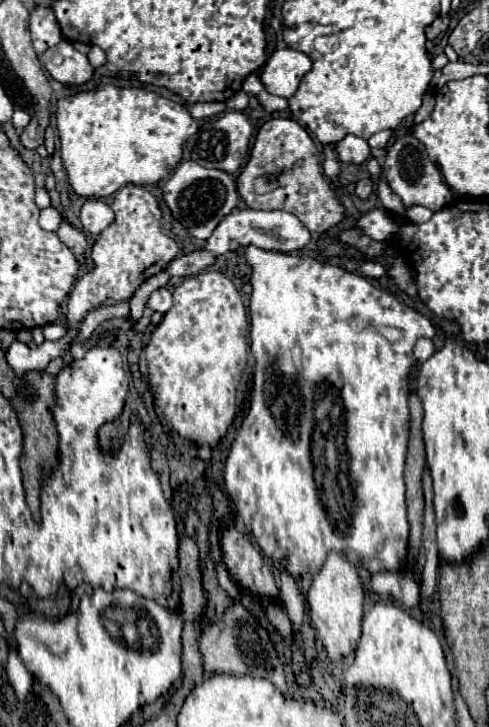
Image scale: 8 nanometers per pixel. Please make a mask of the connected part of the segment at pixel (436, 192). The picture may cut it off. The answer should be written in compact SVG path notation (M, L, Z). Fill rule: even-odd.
M404 134L404 136L396 138L394 144L388 148L388 154L384 160L384 176L386 176L386 182L390 184L390 188L402 198L406 208L420 204L420 206L430 208L432 212L438 212L452 202L452 192L442 182L440 170L436 168L434 162L430 162L424 144L418 138L414 138L412 134Z

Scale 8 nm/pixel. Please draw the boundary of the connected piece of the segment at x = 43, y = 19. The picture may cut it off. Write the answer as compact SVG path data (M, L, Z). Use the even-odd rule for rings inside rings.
M38 4L30 12L30 34L32 34L32 44L34 44L34 50L38 56L46 48L52 48L62 40L60 24L58 24L52 8Z

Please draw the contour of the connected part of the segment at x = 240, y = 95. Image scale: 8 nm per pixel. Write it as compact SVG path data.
M236 92L230 100L226 100L228 110L244 110L248 106L248 94L246 92Z

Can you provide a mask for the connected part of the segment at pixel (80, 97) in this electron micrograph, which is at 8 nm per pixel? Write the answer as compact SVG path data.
M100 84L96 90L76 92L58 100L56 126L60 134L60 154L68 170L68 182L78 196L106 198L126 184L156 184L168 176L182 160L182 146L198 130L192 116L184 116L184 106L144 88L120 88L114 84Z

